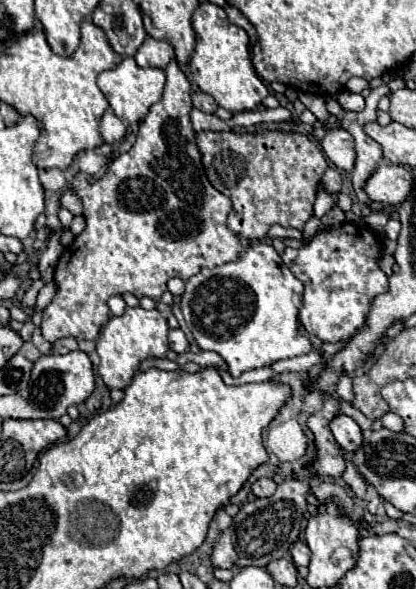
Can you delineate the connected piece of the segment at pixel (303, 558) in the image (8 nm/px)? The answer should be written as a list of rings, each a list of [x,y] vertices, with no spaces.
[[[297,540],[297,542],[289,548],[289,552],[291,552],[291,558],[293,558],[293,562],[295,562],[297,568],[309,564],[309,548],[307,548],[305,542],[299,542],[299,540]]]

